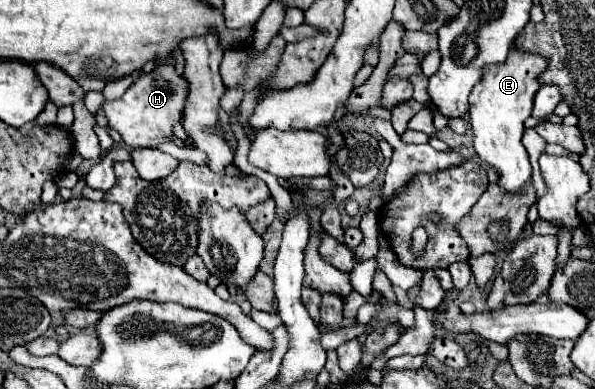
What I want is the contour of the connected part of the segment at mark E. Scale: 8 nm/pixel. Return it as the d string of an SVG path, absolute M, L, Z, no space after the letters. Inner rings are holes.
M516 48L510 50L504 64L490 66L484 78L472 88L470 94L470 130L474 134L474 150L480 162L498 172L498 186L506 194L516 194L532 178L532 164L528 152L522 146L524 120L532 112L532 98L538 92L538 74L546 68L546 60L536 54L522 54Z

